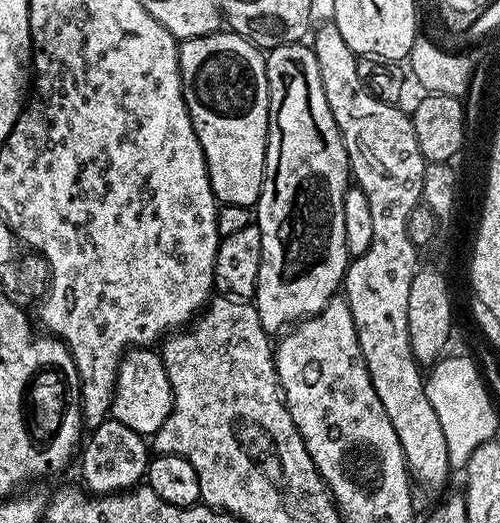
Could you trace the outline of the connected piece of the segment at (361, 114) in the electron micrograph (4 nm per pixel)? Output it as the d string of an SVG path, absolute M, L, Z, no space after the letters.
M332 21L321 22L315 27L310 45L318 60L318 76L322 76L322 92L326 92L326 104L330 104L330 112L334 112L334 120L348 153L348 169L355 185L366 192L366 201L370 204L370 216L374 223L374 240L370 240L370 248L366 248L362 256L352 258L348 263L342 283L342 297L348 302L350 316L354 316L358 344L362 348L368 375L374 384L374 392L378 392L378 400L382 400L382 408L386 408L386 416L390 416L390 424L394 424L394 432L398 432L409 475L417 487L443 491L443 486L448 482L448 473L452 474L454 469L446 448L446 435L442 432L441 421L427 399L426 378L424 374L420 375L421 363L417 362L410 348L410 323L406 313L410 280L414 280L418 269L418 248L410 240L408 217L421 205L424 197L422 176L426 163L418 148L418 136L414 136L411 117L405 111L403 114L399 105L370 96L362 80L358 80L360 58L352 51L350 44L346 44L342 32L338 32Z

